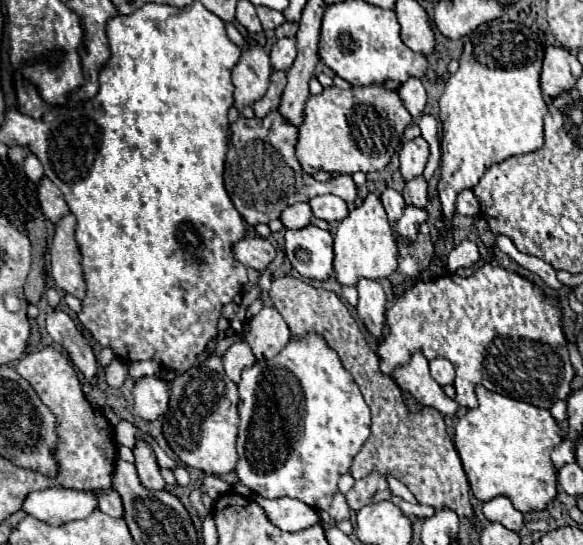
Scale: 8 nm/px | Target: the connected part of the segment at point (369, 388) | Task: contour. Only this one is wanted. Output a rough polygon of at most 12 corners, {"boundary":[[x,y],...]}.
{"boundary":[[293,277],[269,289],[295,339],[319,335],[371,409],[351,475],[393,475],[471,517],[445,417],[407,409],[357,321]]}

